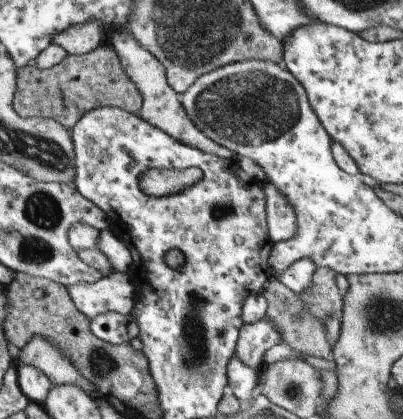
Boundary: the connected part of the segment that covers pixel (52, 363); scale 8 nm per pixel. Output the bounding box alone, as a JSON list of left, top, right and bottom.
[17,338,96,398]

